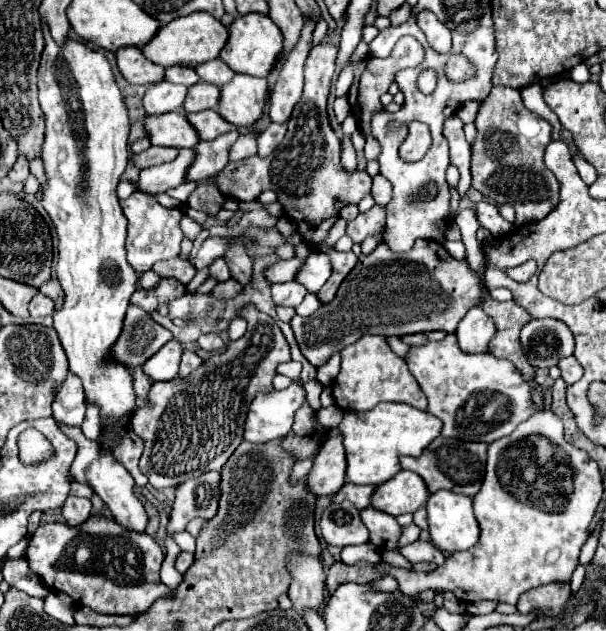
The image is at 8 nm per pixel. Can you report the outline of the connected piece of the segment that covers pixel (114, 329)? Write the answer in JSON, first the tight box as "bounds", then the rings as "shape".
{"bounds":[39,23,137,453],"shape":[[[43,23],[45,51],[41,55],[39,67],[39,103],[45,113],[45,143],[43,143],[43,165],[47,173],[47,189],[43,193],[43,207],[49,213],[57,237],[59,237],[59,261],[57,261],[57,279],[65,291],[63,307],[53,315],[53,327],[59,335],[59,341],[69,359],[69,371],[83,381],[85,401],[95,405],[99,399],[101,411],[101,441],[105,453],[113,453],[119,445],[119,435],[115,435],[115,423],[123,419],[135,407],[135,389],[133,375],[129,367],[123,367],[111,355],[121,329],[125,311],[129,307],[129,297],[137,289],[137,273],[125,259],[125,235],[127,219],[119,207],[115,187],[127,167],[127,135],[129,119],[127,107],[119,93],[119,87],[113,79],[109,61],[89,49],[83,43],[67,39],[65,47],[59,47]]]}

